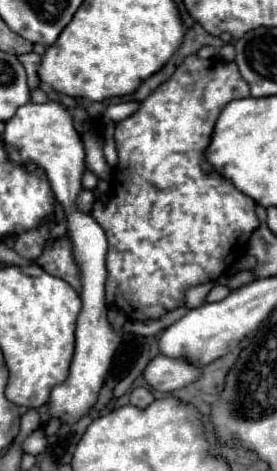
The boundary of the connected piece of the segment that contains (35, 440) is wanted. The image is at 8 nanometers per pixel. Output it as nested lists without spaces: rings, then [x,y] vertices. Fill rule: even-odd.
[[[37,429],[37,431],[33,431],[33,433],[25,439],[25,445],[21,445],[21,449],[23,449],[23,453],[39,455],[39,453],[43,453],[43,451],[45,451],[45,445],[47,445],[45,435],[43,435],[43,431],[41,431],[41,429]]]

